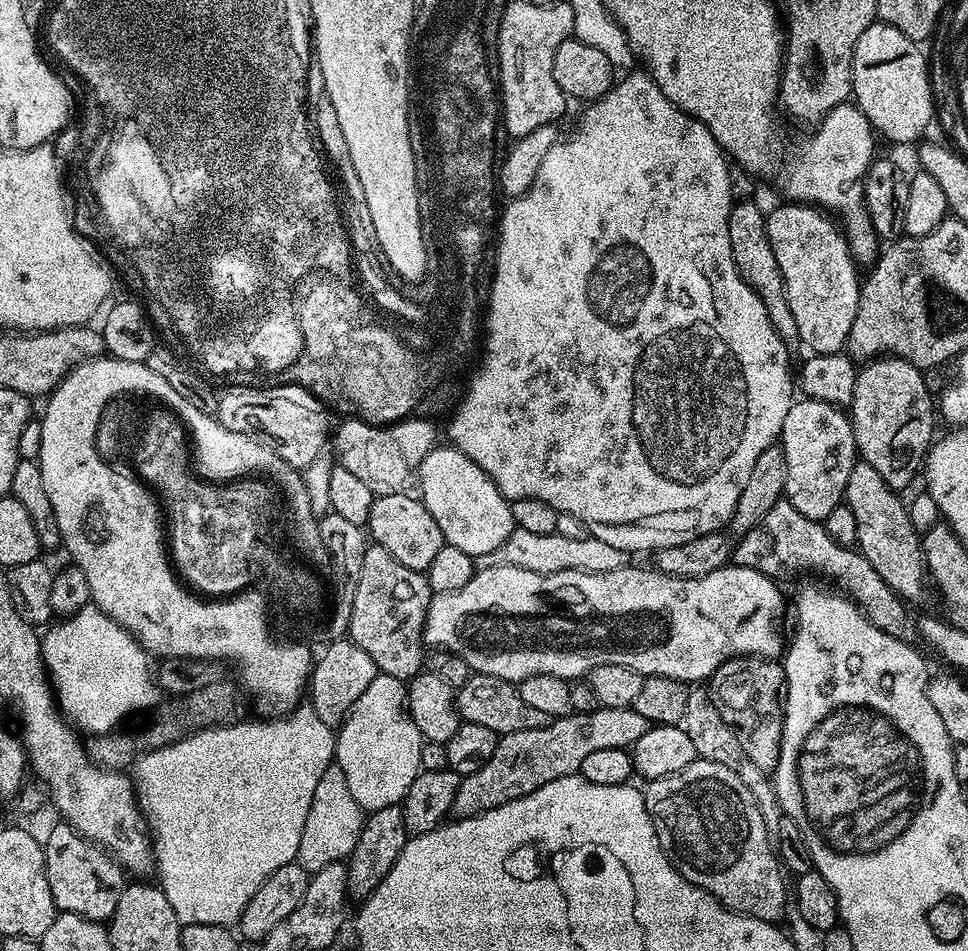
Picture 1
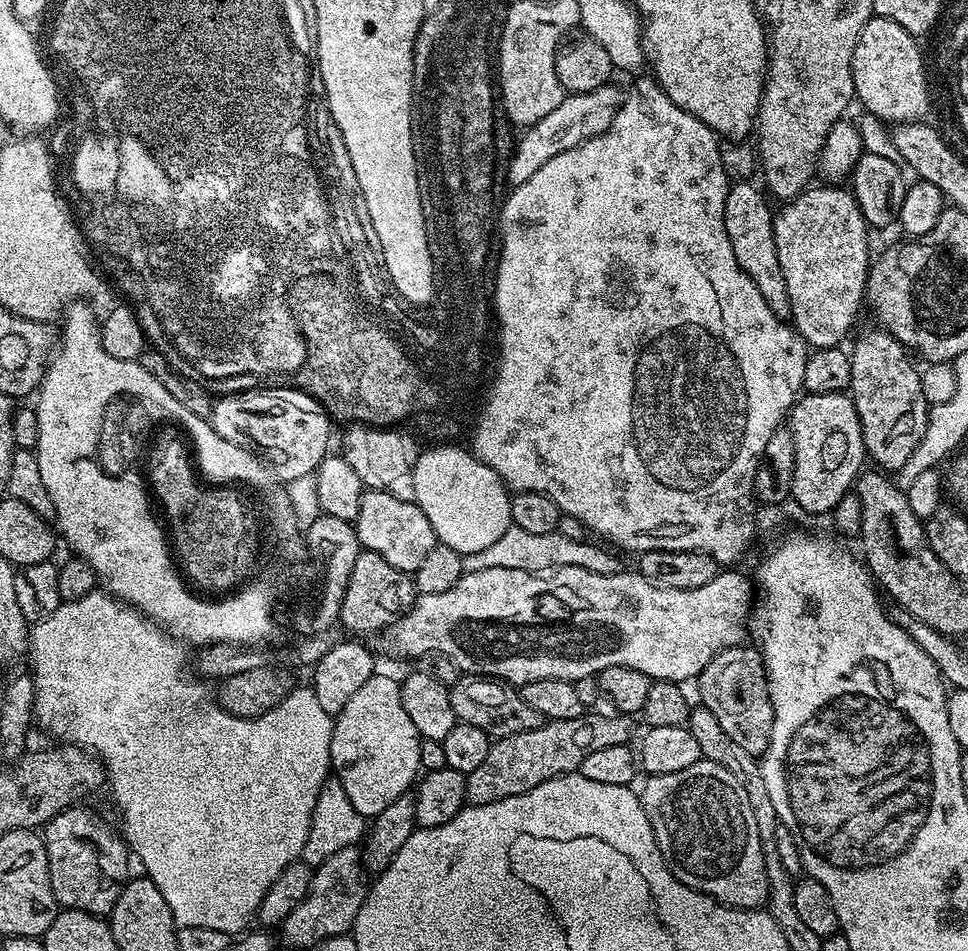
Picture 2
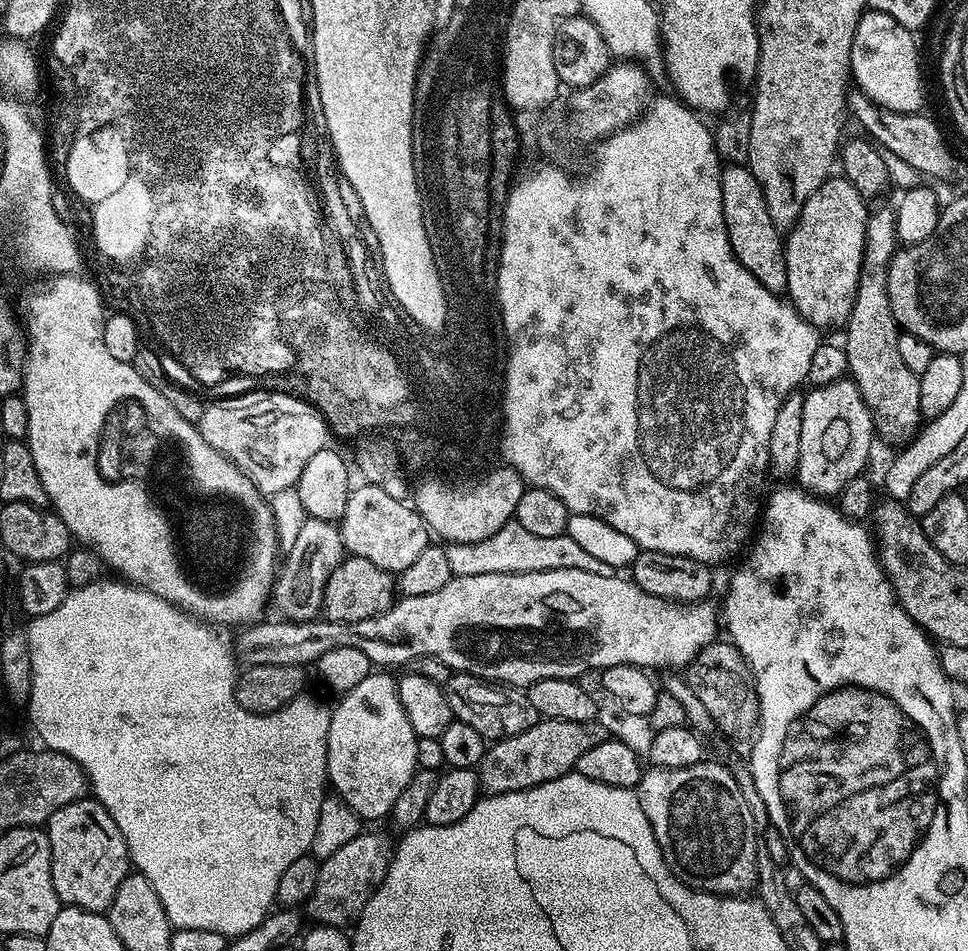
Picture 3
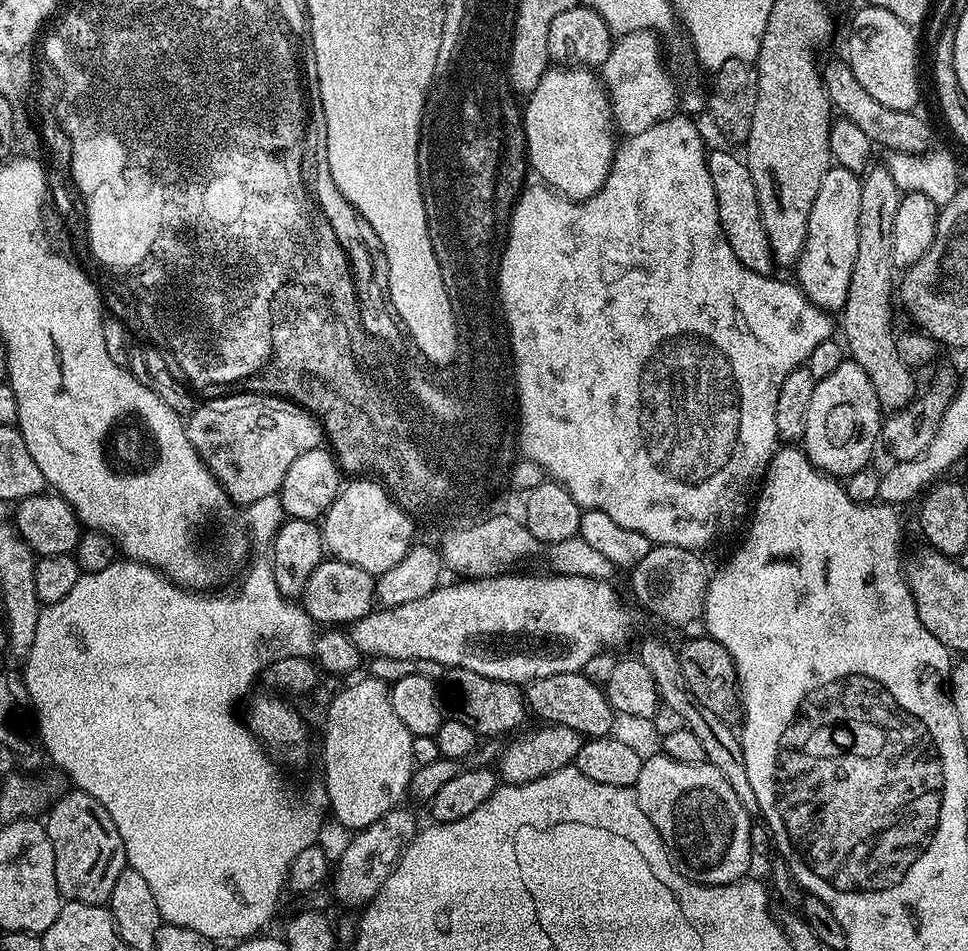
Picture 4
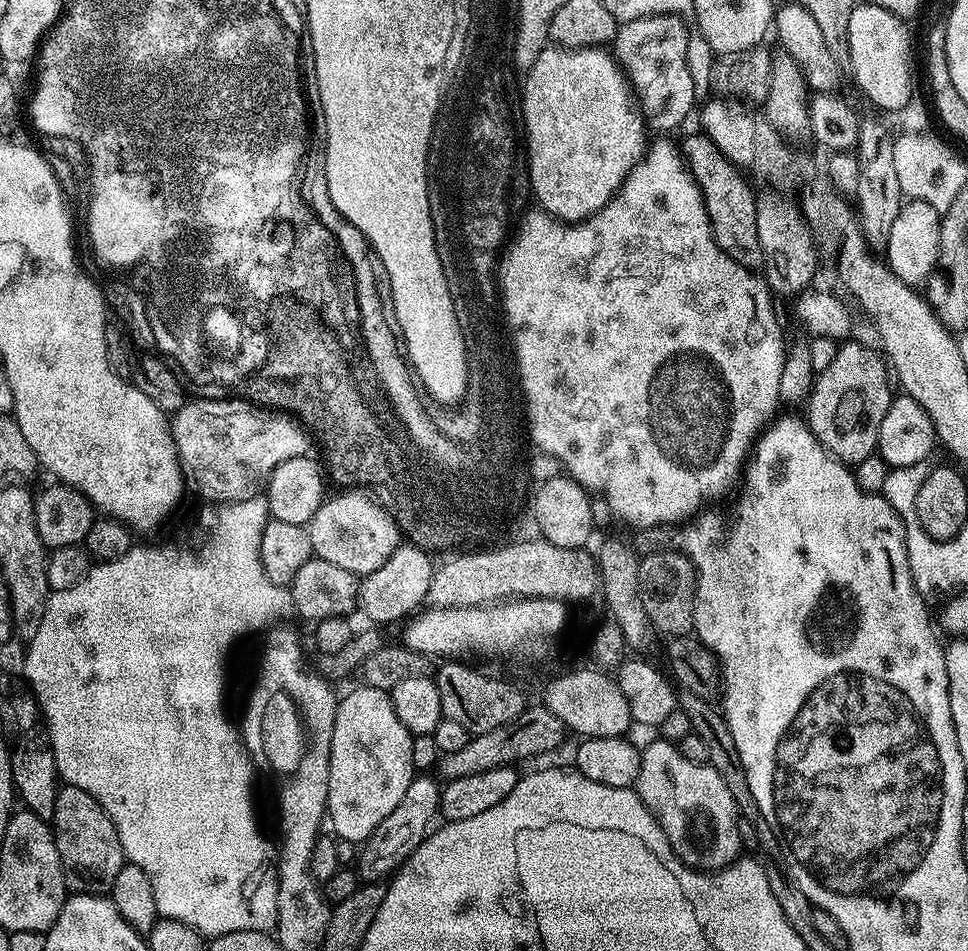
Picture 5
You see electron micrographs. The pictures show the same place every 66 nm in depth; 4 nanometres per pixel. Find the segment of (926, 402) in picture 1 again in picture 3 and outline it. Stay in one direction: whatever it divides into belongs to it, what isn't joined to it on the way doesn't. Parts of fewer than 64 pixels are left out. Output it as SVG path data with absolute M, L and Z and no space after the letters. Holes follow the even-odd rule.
M891 207L875 208L868 213L864 235L864 257L860 271L860 285L854 294L854 306L843 329L842 346L846 350L848 371L858 390L872 411L872 426L877 437L895 446L903 445L916 436L922 424L920 414L920 377L900 353L901 329L890 310L886 294L886 274L896 253L896 213Z

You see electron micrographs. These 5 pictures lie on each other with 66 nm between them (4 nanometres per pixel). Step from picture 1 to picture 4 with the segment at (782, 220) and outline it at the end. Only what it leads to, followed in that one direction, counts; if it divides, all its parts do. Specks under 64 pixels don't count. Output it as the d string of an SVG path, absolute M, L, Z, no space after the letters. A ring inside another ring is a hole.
M839 166L826 170L822 186L810 210L806 242L800 259L794 265L795 283L812 304L817 304L829 314L843 309L850 290L854 258L858 254L858 202L862 202L861 177Z

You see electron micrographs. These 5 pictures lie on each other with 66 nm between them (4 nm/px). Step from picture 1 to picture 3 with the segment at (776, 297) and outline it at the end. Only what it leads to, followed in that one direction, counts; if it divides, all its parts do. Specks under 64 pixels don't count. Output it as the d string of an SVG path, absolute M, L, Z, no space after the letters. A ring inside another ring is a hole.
M728 164L721 171L722 182L722 214L726 222L726 234L730 238L730 246L734 250L736 260L766 290L777 294L787 293L786 258L784 257L784 240L781 229L774 226L770 218L770 210L766 210L766 198L762 194L762 186L758 186L758 178L743 164Z

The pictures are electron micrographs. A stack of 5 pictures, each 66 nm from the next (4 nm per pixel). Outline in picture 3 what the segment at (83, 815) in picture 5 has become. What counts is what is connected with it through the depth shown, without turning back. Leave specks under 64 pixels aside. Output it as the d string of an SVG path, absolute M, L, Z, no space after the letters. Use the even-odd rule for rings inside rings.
M81 798L56 810L47 820L52 881L61 905L107 913L118 886L129 875L130 861L122 830L94 798Z

